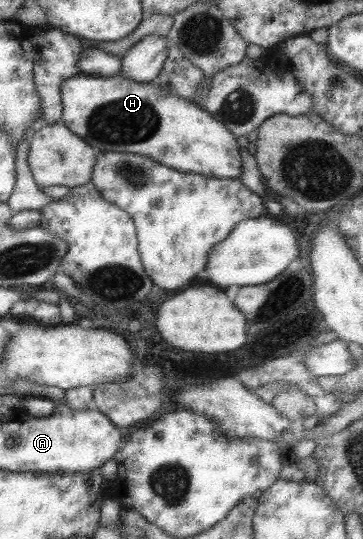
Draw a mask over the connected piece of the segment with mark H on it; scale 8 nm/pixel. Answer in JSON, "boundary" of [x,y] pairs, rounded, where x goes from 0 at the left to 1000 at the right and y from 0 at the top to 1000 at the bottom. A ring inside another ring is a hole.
{"boundary":[[[218,137],[212,143],[174,152],[174,156],[168,156],[168,171],[174,230],[179,230],[196,245],[204,245],[212,252],[220,252],[234,260],[234,263],[267,282],[344,282],[383,286],[383,289],[416,291],[421,297],[438,299],[444,304],[452,304],[466,312],[490,314],[499,319],[526,319],[532,323],[554,323],[559,327],[581,327],[603,332],[661,332],[667,304],[653,254],[614,228],[592,223],[592,217],[581,215],[579,208],[548,200],[521,186],[510,186],[496,178],[482,178],[479,174],[444,165],[444,161],[438,161],[438,152],[433,150],[377,154],[375,150],[344,147],[333,137],[298,145],[248,143]]]}

